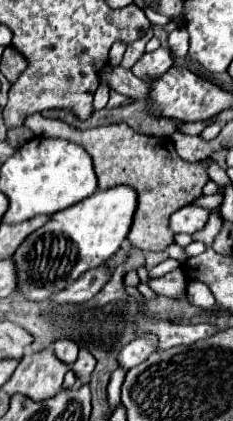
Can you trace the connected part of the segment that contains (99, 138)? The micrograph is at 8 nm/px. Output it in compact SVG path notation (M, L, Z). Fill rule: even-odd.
M33 113L25 119L25 125L39 137L59 137L81 145L93 157L95 173L99 177L99 189L113 185L131 185L137 191L139 207L127 239L141 251L165 251L171 243L175 243L175 233L169 229L169 217L177 209L195 203L203 195L201 191L209 181L205 167L201 163L183 161L169 137L165 139L141 135L127 123L81 131L61 119L47 119L41 113Z

